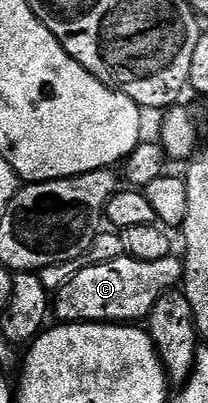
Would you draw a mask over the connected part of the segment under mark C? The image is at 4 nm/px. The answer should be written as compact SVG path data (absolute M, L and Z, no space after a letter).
M122 255L110 261L85 263L63 283L63 287L55 290L51 313L66 325L80 325L83 321L141 323L148 318L153 304L182 281L183 261L176 255L150 261Z

